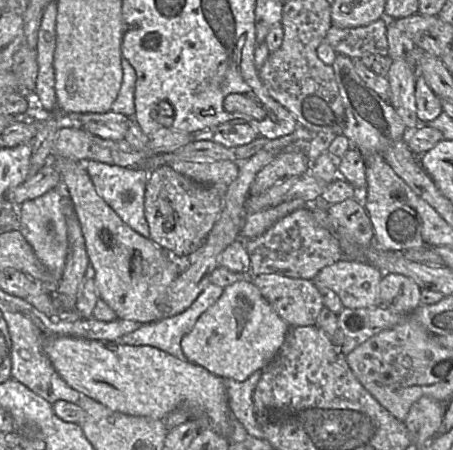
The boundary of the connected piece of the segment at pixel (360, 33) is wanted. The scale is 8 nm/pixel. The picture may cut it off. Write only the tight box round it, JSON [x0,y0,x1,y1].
[326,17,388,59]

